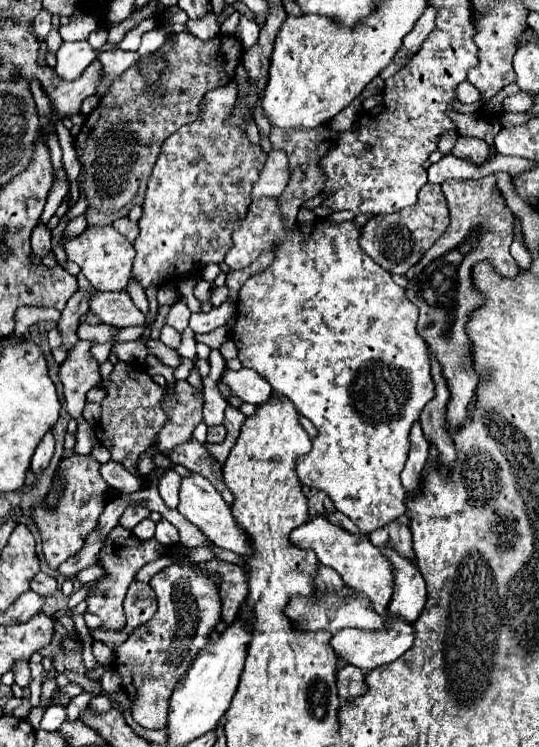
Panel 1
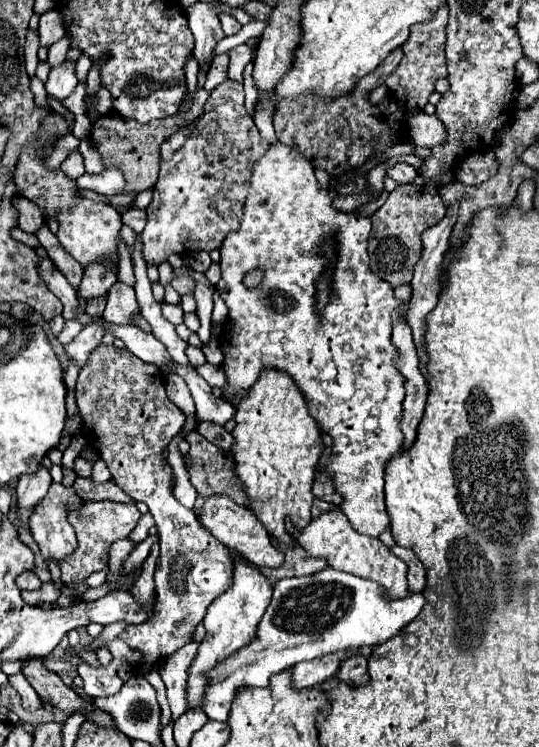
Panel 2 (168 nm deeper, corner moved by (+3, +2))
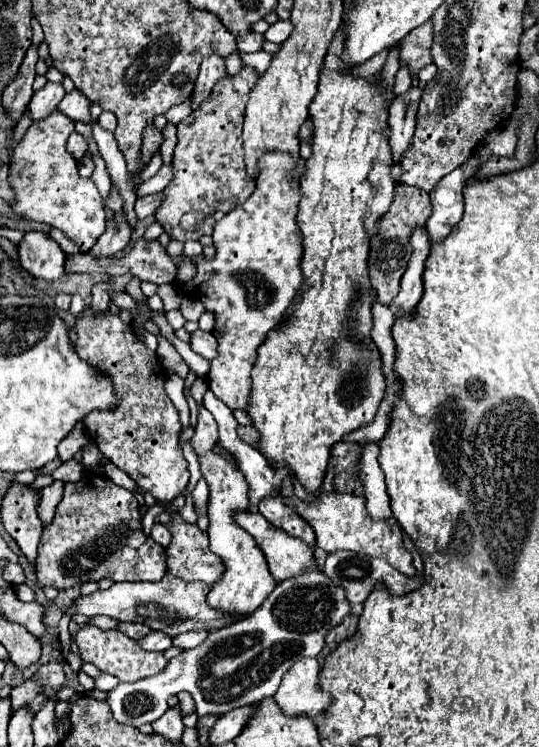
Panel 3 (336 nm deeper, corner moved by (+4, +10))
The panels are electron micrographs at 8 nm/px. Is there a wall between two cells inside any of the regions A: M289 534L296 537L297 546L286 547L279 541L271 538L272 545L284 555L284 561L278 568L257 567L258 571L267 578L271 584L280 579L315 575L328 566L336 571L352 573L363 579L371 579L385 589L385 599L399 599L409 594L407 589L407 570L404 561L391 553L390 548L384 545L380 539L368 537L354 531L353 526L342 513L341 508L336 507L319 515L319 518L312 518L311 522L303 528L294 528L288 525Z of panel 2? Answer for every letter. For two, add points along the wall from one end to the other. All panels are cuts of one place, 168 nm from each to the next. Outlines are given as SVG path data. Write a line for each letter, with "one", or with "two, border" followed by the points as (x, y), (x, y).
A: two, border (297, 544), (311, 556), (321, 557), (328, 565)

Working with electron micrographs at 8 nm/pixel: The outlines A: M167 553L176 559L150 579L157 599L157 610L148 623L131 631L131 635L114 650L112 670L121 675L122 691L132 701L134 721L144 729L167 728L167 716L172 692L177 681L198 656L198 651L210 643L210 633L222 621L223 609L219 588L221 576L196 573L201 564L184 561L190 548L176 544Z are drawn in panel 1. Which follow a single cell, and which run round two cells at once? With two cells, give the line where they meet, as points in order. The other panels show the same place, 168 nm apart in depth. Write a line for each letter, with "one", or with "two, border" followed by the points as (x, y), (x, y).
A: one

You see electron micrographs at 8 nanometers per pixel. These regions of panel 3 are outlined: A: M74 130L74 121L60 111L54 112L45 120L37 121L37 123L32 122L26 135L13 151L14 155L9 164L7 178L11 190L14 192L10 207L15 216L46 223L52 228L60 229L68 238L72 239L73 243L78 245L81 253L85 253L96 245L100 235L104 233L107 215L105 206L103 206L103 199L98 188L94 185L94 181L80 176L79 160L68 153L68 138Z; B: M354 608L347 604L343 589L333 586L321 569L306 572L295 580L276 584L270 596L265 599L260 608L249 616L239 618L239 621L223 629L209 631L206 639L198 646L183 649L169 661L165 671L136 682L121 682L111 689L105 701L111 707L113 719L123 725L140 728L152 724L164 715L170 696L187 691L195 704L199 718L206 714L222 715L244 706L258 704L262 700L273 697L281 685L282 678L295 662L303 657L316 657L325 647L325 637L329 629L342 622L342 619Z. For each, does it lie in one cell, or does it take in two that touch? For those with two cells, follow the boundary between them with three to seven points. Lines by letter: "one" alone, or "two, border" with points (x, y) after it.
A: one
B: one

